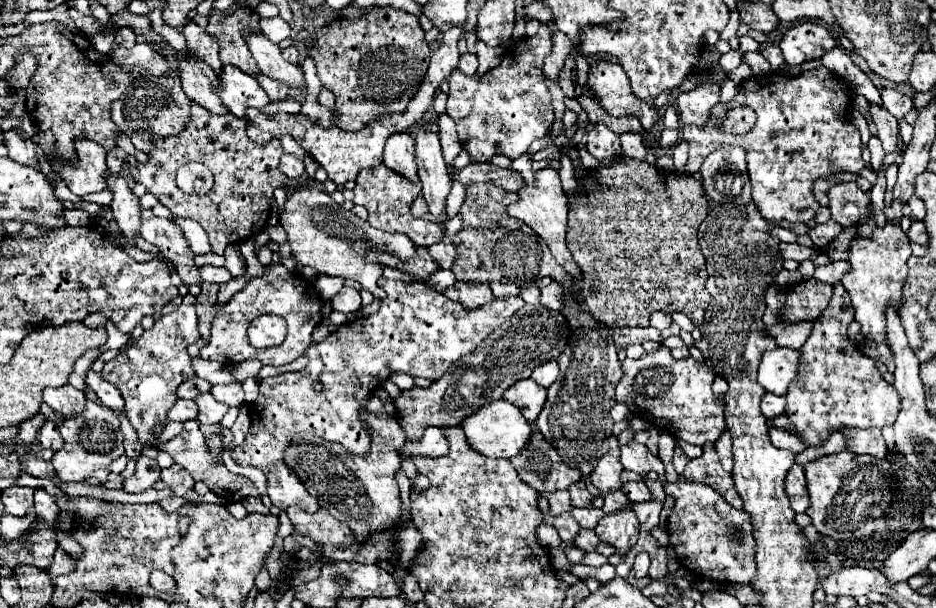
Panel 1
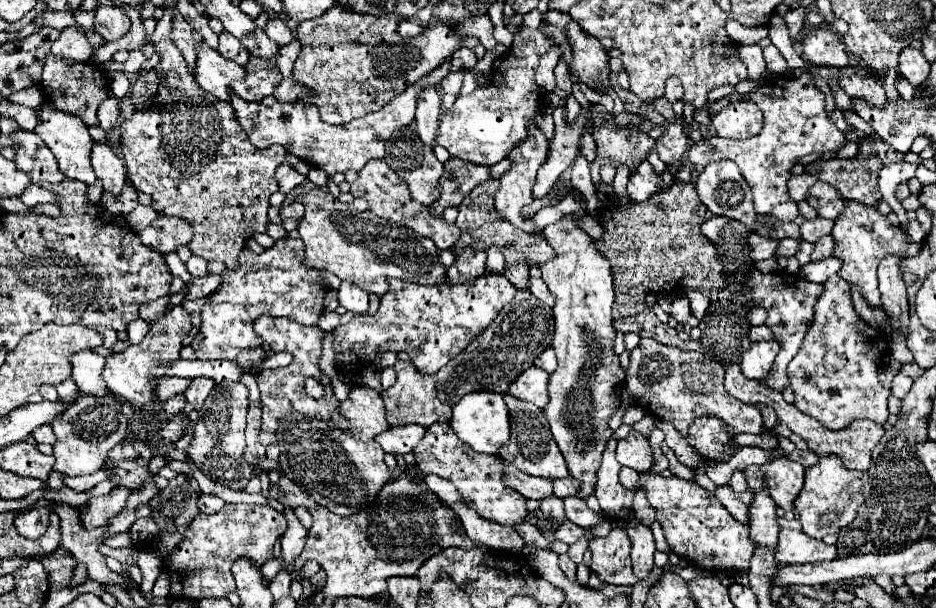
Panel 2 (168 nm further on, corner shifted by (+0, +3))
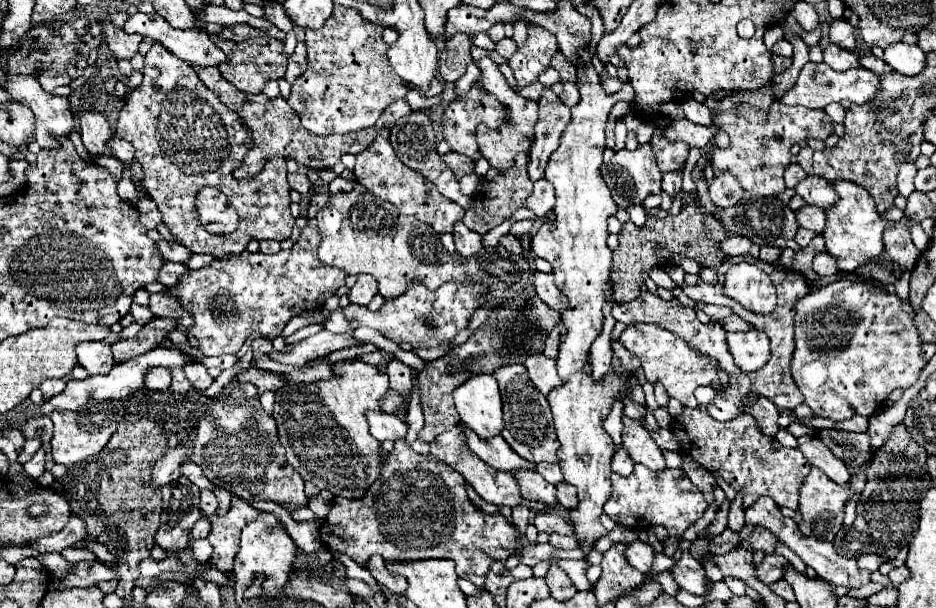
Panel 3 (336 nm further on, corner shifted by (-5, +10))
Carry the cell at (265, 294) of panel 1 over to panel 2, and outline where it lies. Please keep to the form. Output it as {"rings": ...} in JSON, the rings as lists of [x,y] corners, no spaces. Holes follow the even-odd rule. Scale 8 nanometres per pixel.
{"rings":[[[284,238],[262,254],[254,254],[243,248],[239,255],[238,268],[224,270],[222,282],[214,294],[206,298],[202,306],[200,332],[192,340],[192,348],[200,360],[236,358],[240,350],[262,346],[262,339],[254,334],[254,322],[263,314],[290,318],[298,324],[316,324],[324,308],[324,294],[328,284],[318,270],[304,266],[302,240]]]}

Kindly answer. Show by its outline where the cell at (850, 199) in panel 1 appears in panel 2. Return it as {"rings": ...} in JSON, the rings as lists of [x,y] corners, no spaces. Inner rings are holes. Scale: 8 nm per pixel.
{"rings":[[[816,182],[808,190],[806,202],[818,212],[818,216],[830,218],[830,220],[834,220],[842,212],[842,208],[844,208],[842,196],[834,190],[834,186],[830,186],[826,182]]]}

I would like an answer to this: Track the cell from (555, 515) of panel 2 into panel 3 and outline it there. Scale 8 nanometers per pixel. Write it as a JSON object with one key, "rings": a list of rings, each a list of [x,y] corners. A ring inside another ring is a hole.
{"rings":[[[521,471],[521,473],[515,475],[515,479],[521,485],[523,499],[527,499],[527,501],[543,501],[545,505],[555,505],[557,503],[557,497],[555,497],[557,487],[547,483],[537,471]]]}

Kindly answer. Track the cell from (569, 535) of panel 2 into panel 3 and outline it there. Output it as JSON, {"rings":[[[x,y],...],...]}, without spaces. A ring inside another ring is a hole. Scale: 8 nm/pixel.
{"rings":[[[539,513],[535,517],[535,527],[537,531],[545,531],[545,533],[557,533],[557,535],[573,535],[573,525],[571,521],[553,515],[553,513]]]}

